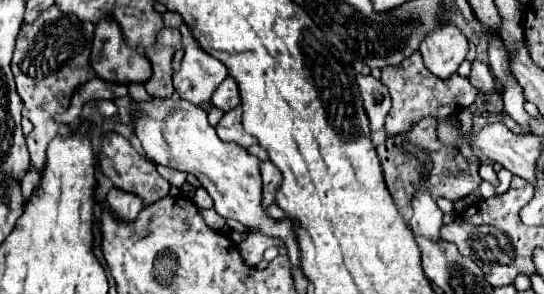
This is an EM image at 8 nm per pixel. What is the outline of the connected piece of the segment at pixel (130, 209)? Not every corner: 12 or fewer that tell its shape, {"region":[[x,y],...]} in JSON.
{"region":[[113,187],[109,209],[123,221],[133,221],[143,209],[141,197]]}

